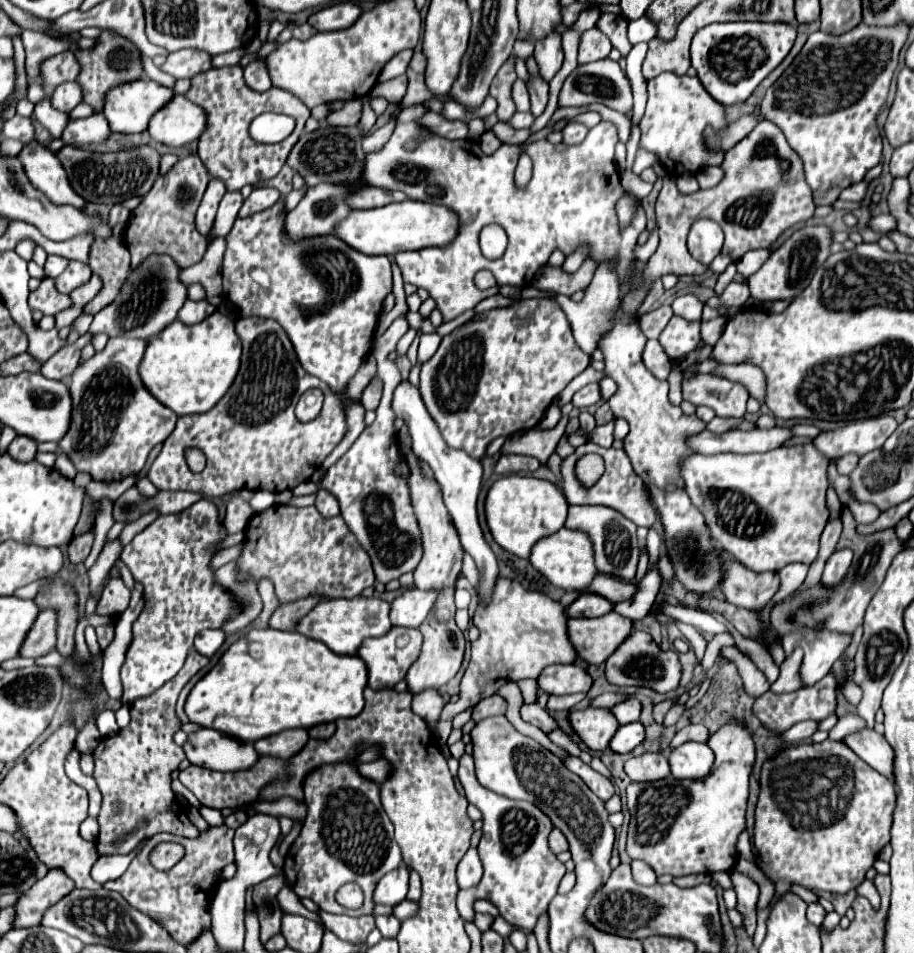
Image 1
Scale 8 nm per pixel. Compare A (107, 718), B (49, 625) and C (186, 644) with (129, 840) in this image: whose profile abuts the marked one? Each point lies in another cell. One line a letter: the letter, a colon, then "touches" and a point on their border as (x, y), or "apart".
A: touches (111, 735)
B: apart
C: touches (166, 682)

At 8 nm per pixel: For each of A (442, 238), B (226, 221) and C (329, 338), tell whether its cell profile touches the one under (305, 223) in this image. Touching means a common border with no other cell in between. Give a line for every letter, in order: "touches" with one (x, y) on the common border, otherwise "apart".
A: touches (339, 221)
B: apart
C: touches (300, 240)

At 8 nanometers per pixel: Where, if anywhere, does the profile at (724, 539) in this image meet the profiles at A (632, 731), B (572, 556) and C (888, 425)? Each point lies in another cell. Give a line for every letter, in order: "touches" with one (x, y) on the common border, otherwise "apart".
A: apart
B: apart
C: touches (820, 450)

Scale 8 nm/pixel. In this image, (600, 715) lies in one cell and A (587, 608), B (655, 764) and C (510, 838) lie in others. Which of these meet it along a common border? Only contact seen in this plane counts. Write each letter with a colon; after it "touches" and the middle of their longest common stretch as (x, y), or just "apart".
A: apart
B: apart
C: apart

